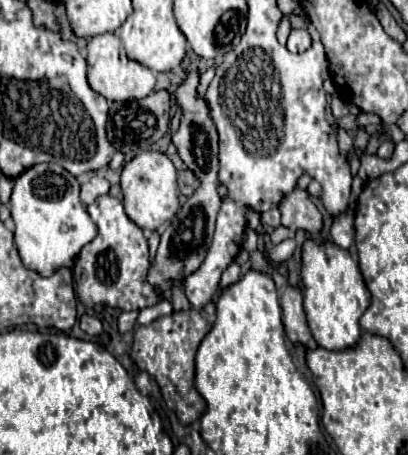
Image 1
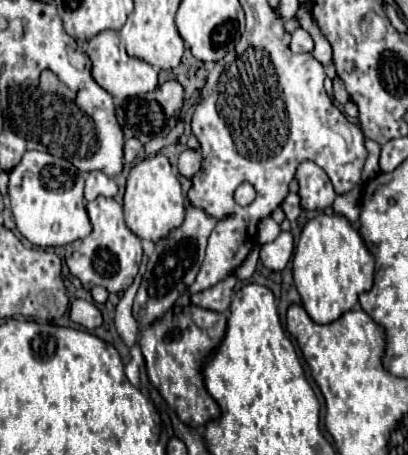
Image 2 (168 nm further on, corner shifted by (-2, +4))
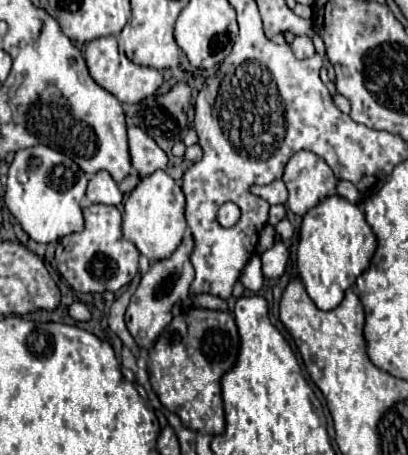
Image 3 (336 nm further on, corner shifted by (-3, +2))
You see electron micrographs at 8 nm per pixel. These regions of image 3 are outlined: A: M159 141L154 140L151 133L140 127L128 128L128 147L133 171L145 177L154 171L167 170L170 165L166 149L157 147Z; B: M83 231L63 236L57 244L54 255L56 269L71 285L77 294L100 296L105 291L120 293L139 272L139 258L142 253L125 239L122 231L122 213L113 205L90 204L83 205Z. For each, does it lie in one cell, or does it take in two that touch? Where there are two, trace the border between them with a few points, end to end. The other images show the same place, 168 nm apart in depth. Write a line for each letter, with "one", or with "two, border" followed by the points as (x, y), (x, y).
A: one
B: one

